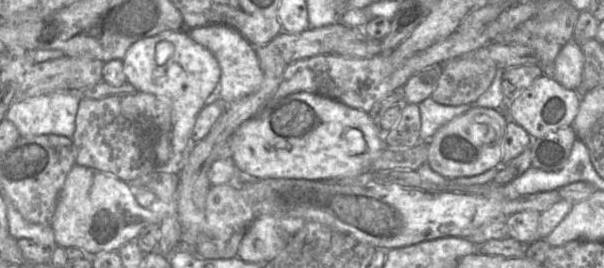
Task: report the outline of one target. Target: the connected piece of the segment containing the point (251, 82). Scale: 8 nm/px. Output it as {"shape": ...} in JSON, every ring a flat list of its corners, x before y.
{"shape":[[211,24,189,30,188,34,192,40,208,49,216,58,221,70,217,97,225,105,254,93,260,88,263,81,263,72,254,45,236,29,226,25]]}

